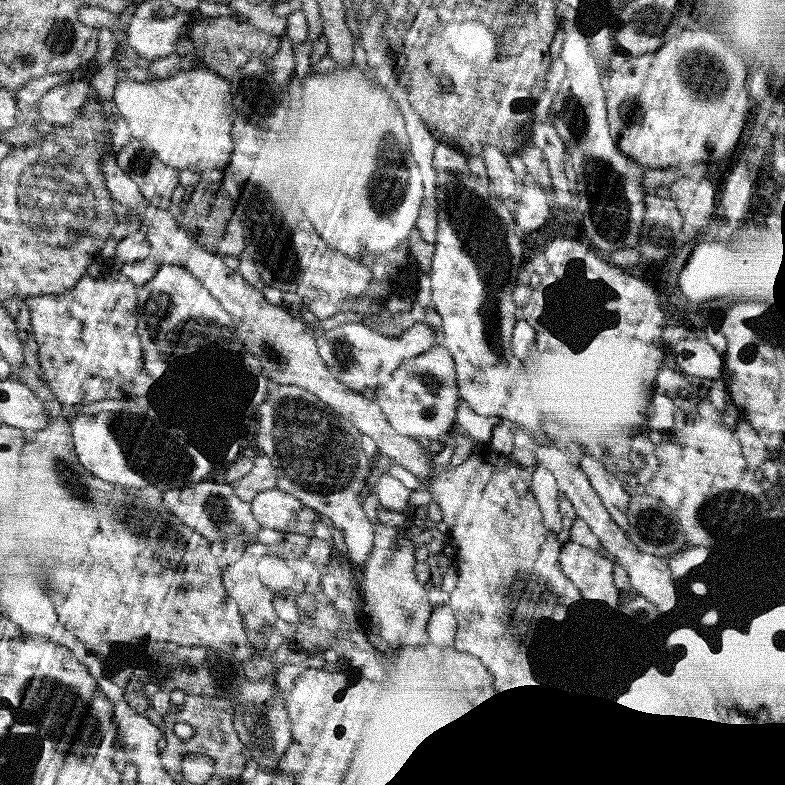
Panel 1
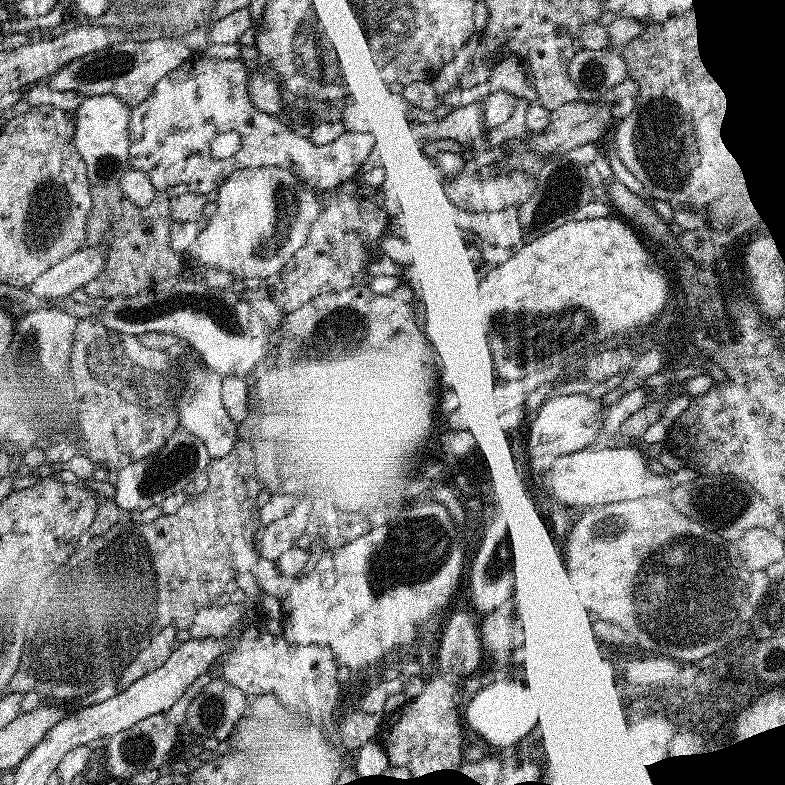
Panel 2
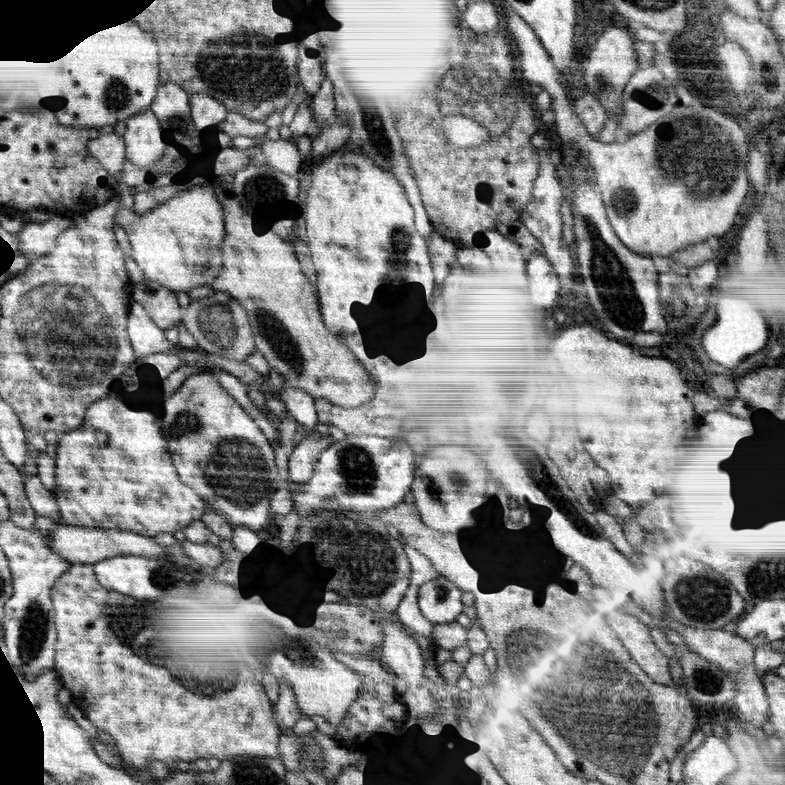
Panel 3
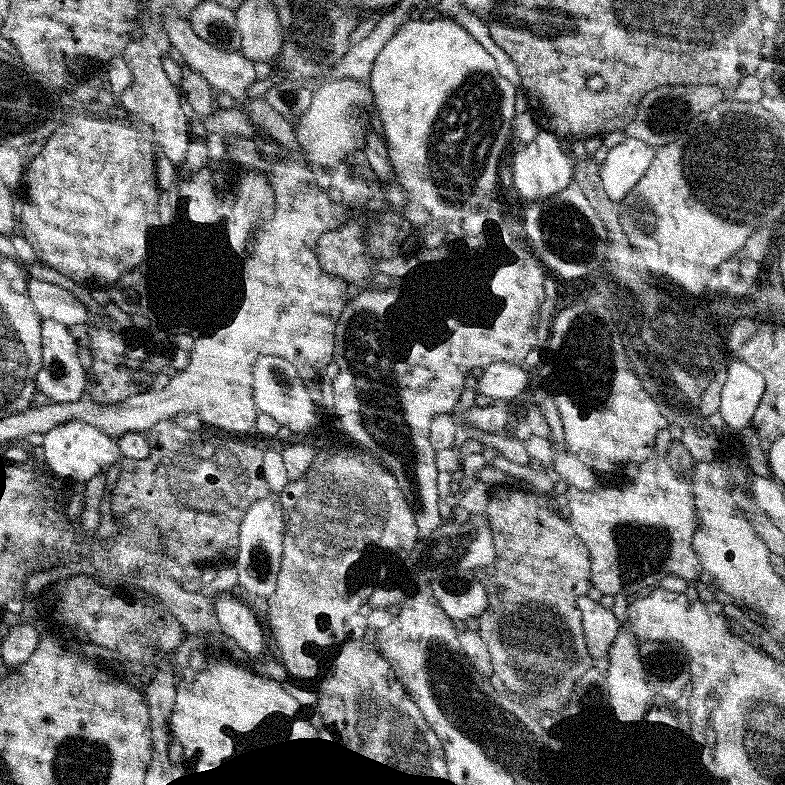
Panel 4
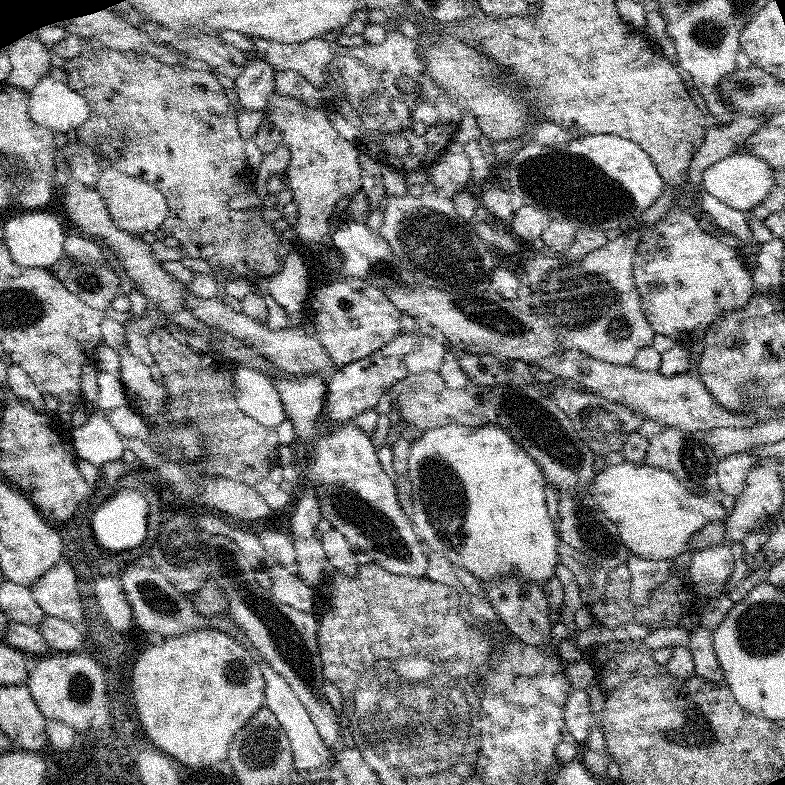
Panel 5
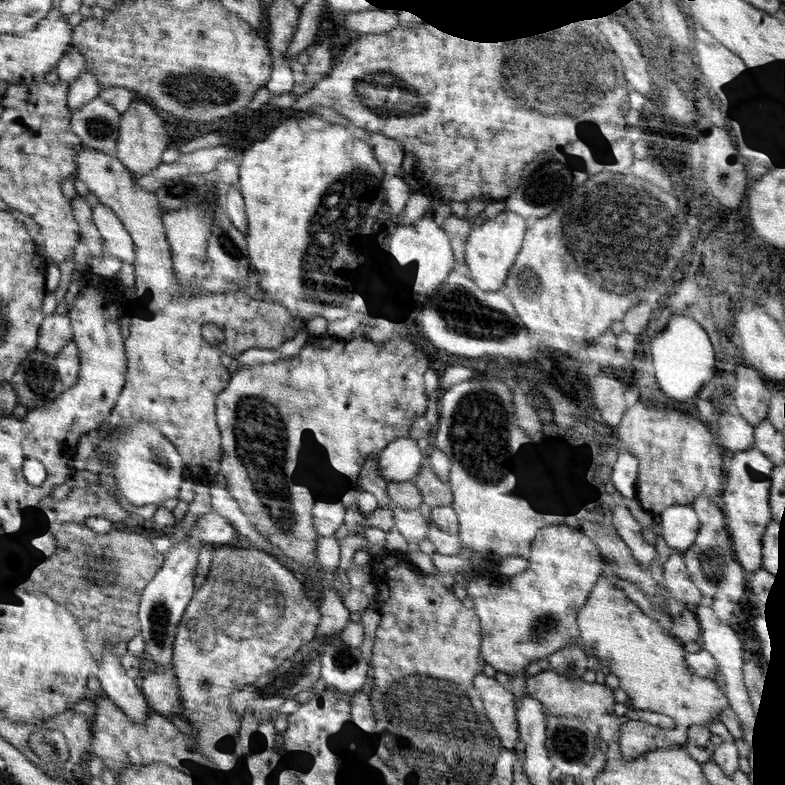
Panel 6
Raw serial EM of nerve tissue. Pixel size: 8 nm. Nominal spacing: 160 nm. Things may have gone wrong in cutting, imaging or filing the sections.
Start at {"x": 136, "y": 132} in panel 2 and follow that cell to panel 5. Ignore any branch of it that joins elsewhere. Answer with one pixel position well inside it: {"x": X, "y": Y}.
{"x": 701, "y": 279}

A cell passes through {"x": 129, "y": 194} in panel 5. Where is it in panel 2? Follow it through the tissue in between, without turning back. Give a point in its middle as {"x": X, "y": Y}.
{"x": 154, "y": 657}

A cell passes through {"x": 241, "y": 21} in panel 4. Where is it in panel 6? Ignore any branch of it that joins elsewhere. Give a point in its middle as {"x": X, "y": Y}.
{"x": 143, "y": 139}

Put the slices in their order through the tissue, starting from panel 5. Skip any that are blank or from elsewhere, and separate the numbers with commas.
5, 1, 3, 2, 6, 4

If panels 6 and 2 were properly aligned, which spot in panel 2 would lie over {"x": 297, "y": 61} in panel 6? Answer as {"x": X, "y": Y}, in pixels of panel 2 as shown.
{"x": 719, "y": 235}

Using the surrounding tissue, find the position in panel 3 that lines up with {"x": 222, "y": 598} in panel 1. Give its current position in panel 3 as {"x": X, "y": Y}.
{"x": 266, "y": 714}

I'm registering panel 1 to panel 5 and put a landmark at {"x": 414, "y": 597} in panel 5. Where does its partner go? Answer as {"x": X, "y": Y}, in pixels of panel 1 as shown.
{"x": 443, "y": 117}

